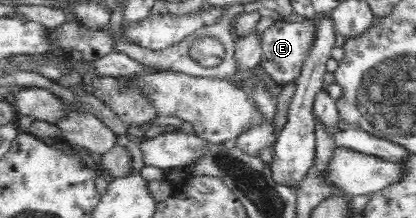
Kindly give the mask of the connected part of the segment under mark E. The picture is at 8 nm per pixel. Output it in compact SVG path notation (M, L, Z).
M317 18L306 19L305 22L275 21L275 24L262 34L262 55L259 59L262 70L280 86L284 86L287 79L295 80L313 48L316 32Z

